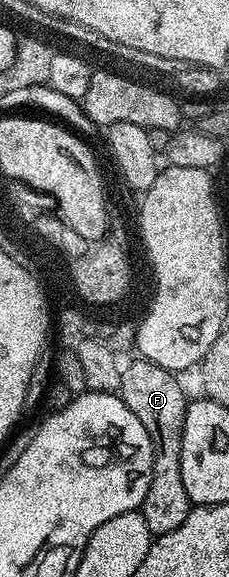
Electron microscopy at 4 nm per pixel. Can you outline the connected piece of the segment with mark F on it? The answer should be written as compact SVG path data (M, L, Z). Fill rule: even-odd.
M135 358L131 365L128 363L124 367L117 395L123 399L125 406L129 406L129 410L133 410L133 414L137 414L137 418L141 418L145 430L151 436L151 443L155 445L153 478L149 486L149 494L143 499L141 511L152 537L164 536L177 530L181 526L181 522L185 522L185 518L191 513L193 507L189 494L185 494L185 482L181 482L181 438L189 401L187 395L181 390L176 373L157 366L152 360L142 358Z

